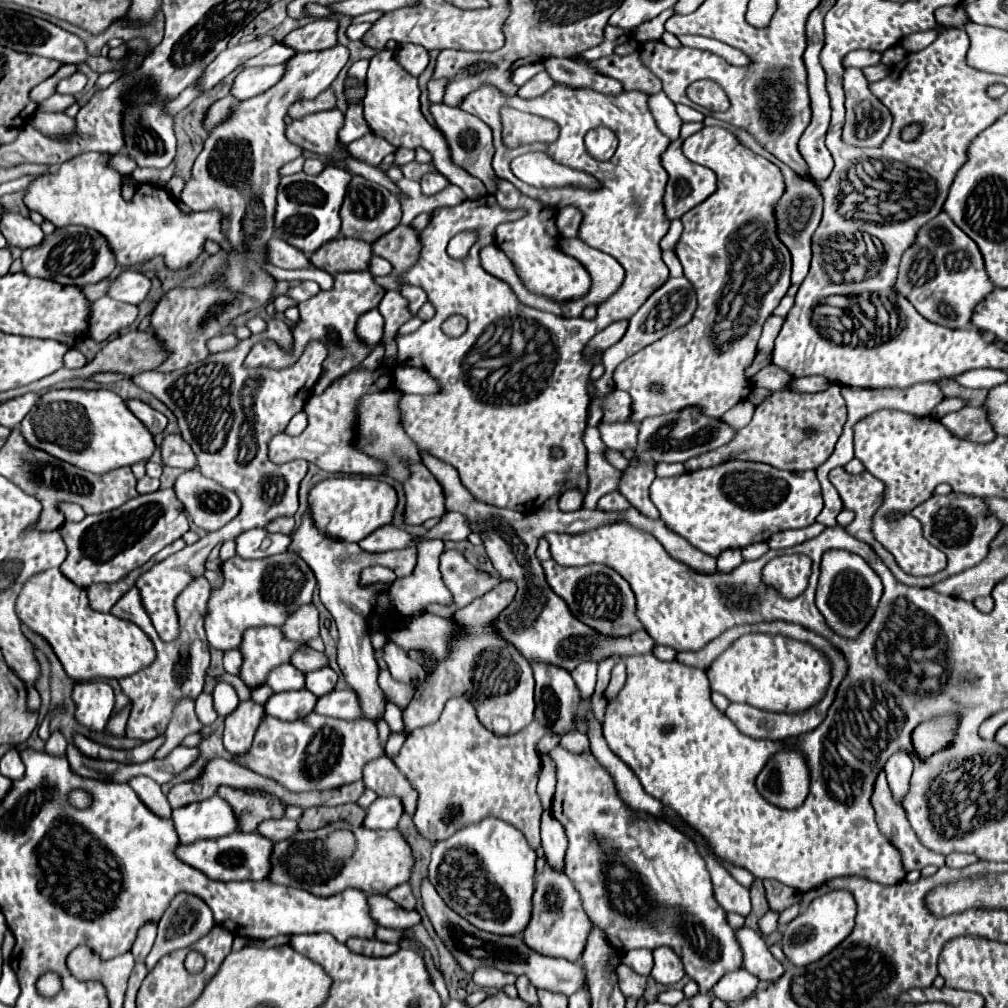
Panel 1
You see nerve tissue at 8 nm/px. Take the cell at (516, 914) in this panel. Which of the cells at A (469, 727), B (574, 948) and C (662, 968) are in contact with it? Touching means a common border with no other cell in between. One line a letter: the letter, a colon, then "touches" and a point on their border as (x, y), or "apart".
A: touches (497, 819)
B: touches (532, 905)
C: apart

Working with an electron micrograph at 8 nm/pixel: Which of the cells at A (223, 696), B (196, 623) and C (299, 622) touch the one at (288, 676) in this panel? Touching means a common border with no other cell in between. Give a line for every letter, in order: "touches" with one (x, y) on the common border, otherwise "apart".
A: apart
B: apart
C: apart

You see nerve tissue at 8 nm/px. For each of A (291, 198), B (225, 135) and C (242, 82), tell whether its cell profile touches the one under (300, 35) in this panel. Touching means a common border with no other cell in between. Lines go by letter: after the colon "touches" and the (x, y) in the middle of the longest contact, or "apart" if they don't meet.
A: apart
B: touches (317, 50)
C: apart

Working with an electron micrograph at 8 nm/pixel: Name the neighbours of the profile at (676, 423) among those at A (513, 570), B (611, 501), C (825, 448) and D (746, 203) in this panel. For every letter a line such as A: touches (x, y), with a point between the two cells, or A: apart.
A: touches (643, 514)
B: touches (625, 497)
C: touches (712, 449)
D: touches (679, 411)

